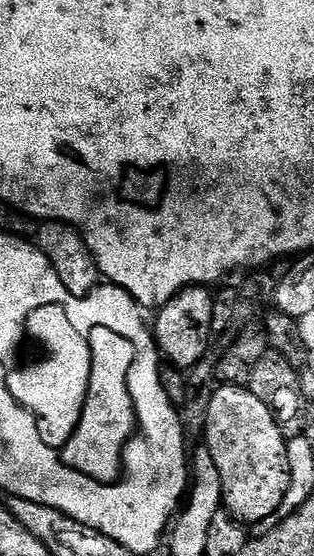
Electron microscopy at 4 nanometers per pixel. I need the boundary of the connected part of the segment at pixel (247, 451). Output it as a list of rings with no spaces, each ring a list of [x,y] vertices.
[[[218,385],[211,396],[210,408],[207,409],[206,424],[203,429],[204,449],[211,452],[211,460],[215,460],[215,468],[219,468],[221,481],[221,500],[224,509],[228,510],[238,522],[261,522],[273,513],[281,510],[285,493],[289,487],[289,460],[287,458],[287,438],[272,412],[244,385]]]

